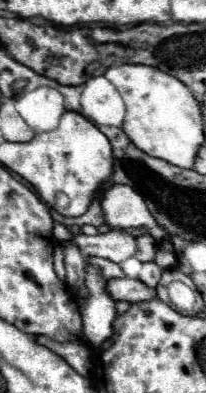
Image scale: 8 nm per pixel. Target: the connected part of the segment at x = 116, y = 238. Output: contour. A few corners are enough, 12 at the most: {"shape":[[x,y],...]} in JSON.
{"shape":[[119,230],[79,234],[83,258],[101,256],[123,262],[135,254],[135,238]]}

